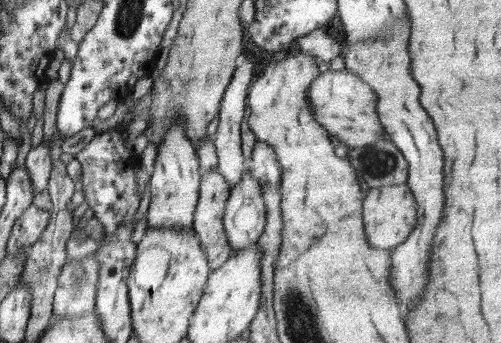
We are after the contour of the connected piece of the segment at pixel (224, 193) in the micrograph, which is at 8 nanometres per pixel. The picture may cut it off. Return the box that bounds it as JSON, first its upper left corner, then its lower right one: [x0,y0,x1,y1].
[194,166,232,272]

